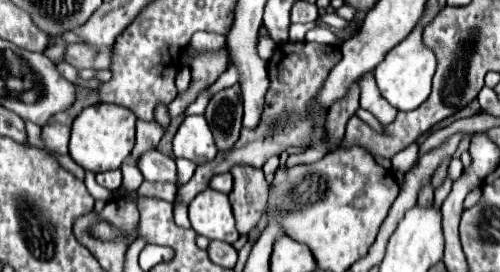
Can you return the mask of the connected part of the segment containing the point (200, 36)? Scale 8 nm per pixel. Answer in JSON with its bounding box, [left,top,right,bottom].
[190,32,226,52]

